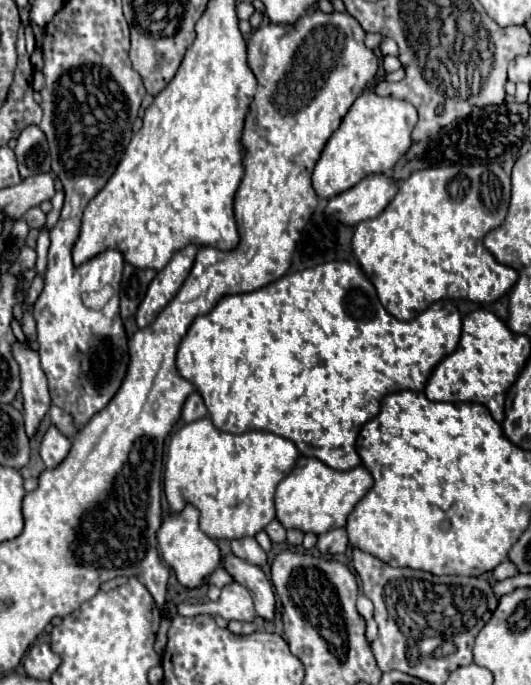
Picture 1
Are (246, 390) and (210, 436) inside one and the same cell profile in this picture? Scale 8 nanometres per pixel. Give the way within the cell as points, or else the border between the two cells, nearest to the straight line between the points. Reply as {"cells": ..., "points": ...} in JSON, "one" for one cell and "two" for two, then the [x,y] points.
{"cells":"two","points":[[209,416],[212,423],[220,431],[233,434],[242,434],[255,430],[269,431],[270,433],[280,435],[280,437],[290,439],[300,451]]}

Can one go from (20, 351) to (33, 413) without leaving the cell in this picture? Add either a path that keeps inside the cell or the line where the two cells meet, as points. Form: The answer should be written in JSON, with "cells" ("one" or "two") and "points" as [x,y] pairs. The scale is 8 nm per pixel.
{"cells":"one","points":[[28,383]]}

